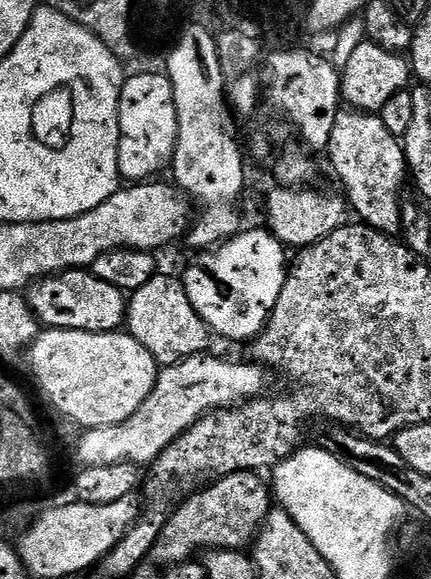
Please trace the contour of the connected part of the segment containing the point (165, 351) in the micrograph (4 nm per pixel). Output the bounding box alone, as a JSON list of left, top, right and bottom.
[126,274,209,365]

